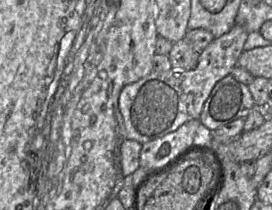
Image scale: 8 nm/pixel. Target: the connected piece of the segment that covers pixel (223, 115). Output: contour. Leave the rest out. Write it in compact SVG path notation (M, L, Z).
M231 74L217 82L204 103L199 121L209 130L215 130L239 118L246 118L255 108L254 99L247 85L238 82Z

